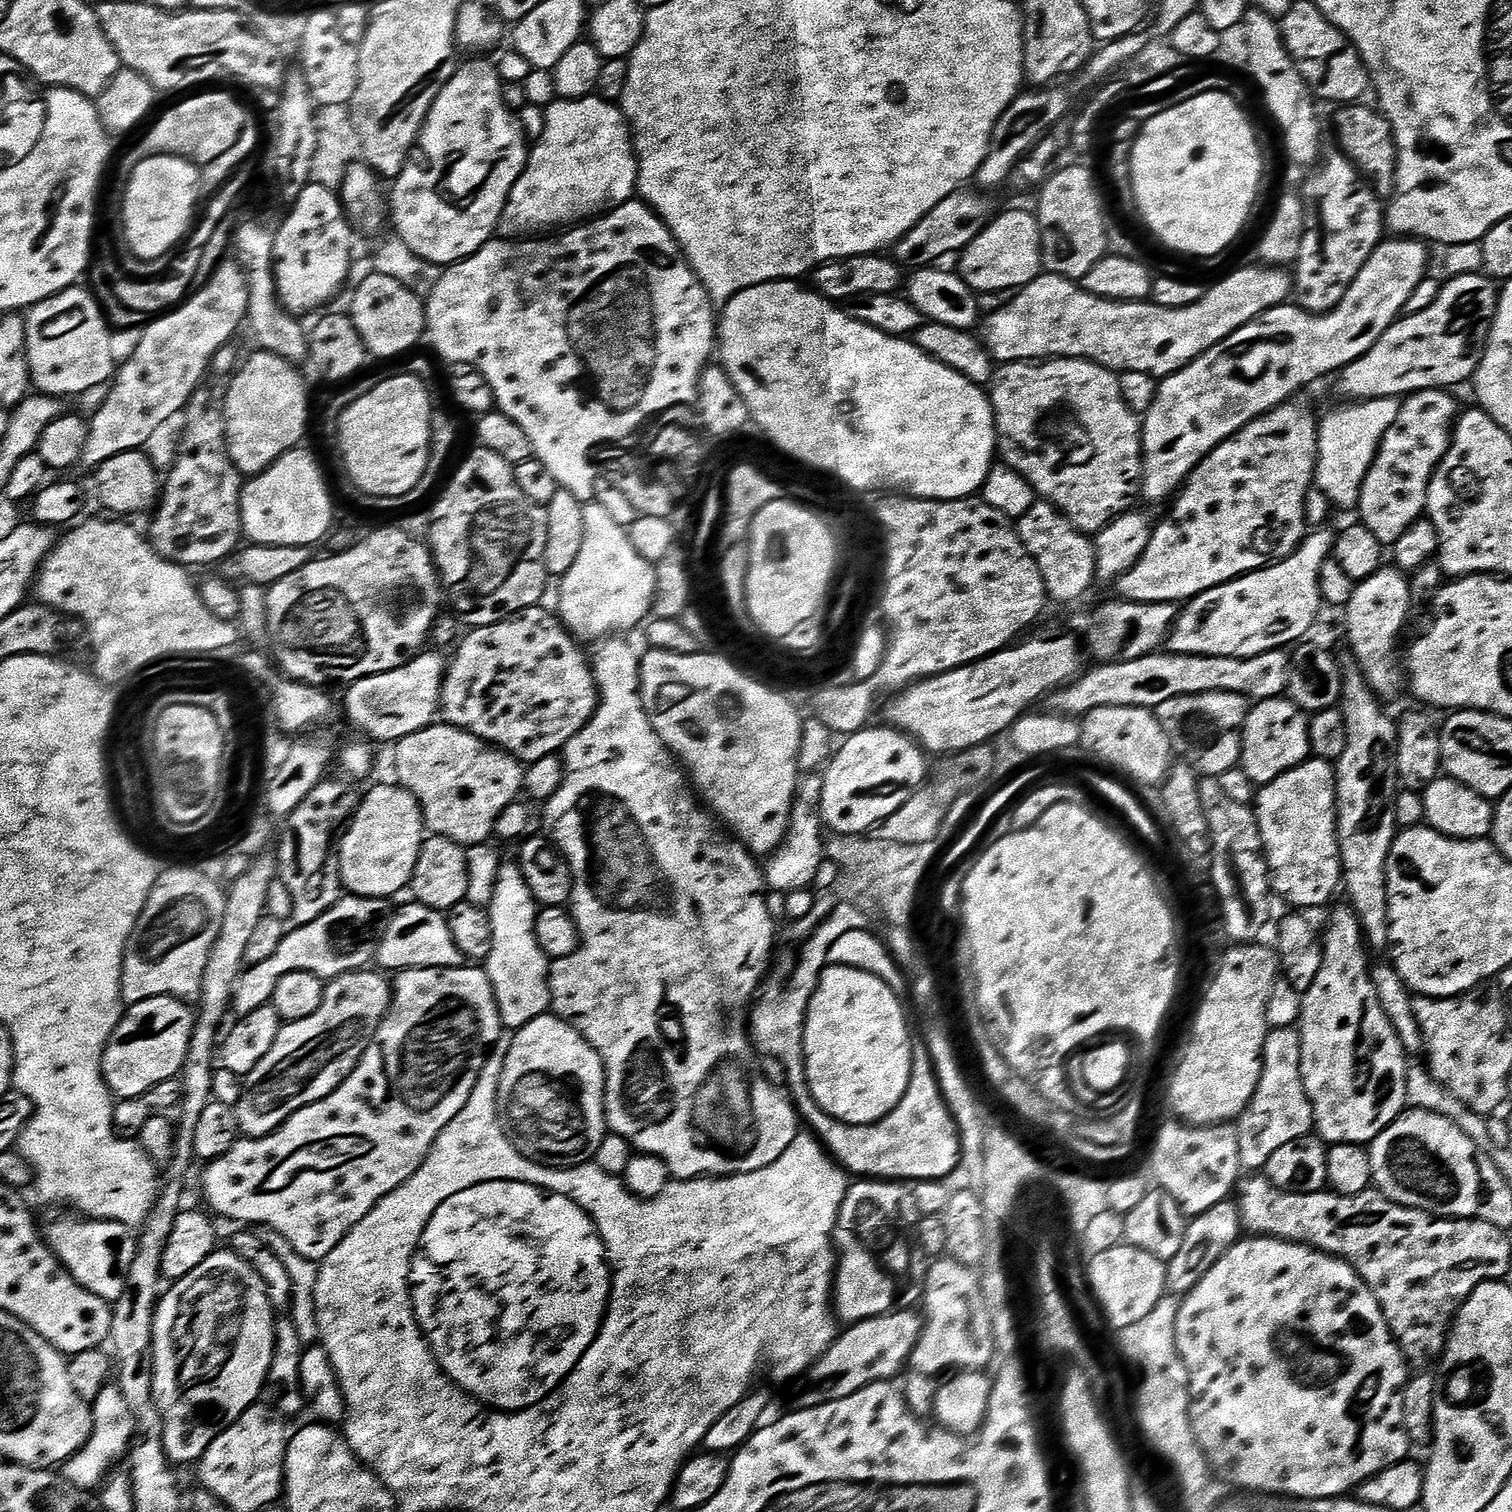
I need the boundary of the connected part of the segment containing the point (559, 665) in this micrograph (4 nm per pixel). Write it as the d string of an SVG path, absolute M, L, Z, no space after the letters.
M544 606L527 608L517 612L515 616L507 616L505 620L499 620L497 624L482 626L465 631L465 636L461 638L460 645L456 648L452 660L447 661L444 670L444 681L440 691L440 710L439 715L443 723L448 724L451 728L460 728L464 732L474 734L478 739L485 740L488 744L495 744L503 752L508 752L521 765L527 766L538 762L538 758L546 758L553 754L559 753L578 734L592 721L592 715L596 713L596 708L600 705L600 690L596 687L596 679L592 673L592 666L586 652L579 648L577 641L571 632L561 623L559 615L555 611L547 612Z

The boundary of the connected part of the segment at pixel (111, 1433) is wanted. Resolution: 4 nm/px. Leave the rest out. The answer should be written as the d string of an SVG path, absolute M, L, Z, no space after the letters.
M109 1386L98 1394L95 1404L91 1405L92 1410L92 1433L89 1434L87 1442L83 1448L63 1465L62 1472L71 1484L77 1484L79 1488L85 1490L95 1489L95 1484L99 1485L117 1467L116 1464L125 1459L126 1453L132 1442L132 1415L130 1406L126 1406L126 1398L122 1398L122 1390L119 1386Z

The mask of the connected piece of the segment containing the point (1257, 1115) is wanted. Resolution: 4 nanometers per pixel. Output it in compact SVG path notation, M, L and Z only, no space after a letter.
M1273 1028L1264 1043L1262 1078L1254 1098L1234 1124L1238 1134L1238 1158L1241 1169L1259 1173L1270 1162L1270 1154L1313 1131L1312 1103L1302 1082L1302 1046L1296 1028Z

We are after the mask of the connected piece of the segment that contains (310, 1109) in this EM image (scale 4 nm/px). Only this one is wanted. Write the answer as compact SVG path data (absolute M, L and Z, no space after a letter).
M483 967L411 968L405 972L395 973L391 985L392 1004L382 1018L370 1046L366 1046L355 1070L330 1095L295 1112L281 1128L274 1130L269 1136L237 1140L235 1146L222 1158L211 1161L205 1167L208 1169L204 1172L204 1196L208 1199L207 1207L217 1217L220 1215L228 1220L237 1220L240 1226L265 1224L265 1229L282 1234L282 1238L286 1238L286 1242L290 1242L290 1246L294 1246L298 1254L319 1262L327 1258L330 1250L334 1250L338 1242L342 1242L342 1238L350 1234L353 1226L362 1222L362 1218L366 1218L366 1214L370 1214L370 1210L374 1210L374 1206L382 1202L382 1198L398 1190L398 1186L405 1184L419 1170L424 1159L430 1154L440 1131L456 1117L458 1110L462 1110L462 1106L466 1106L466 1098L470 1098L470 1090L474 1090L474 1082L478 1082L478 1074L482 1070L485 1058L488 1057L489 1050L498 1042L502 1025L495 992Z

